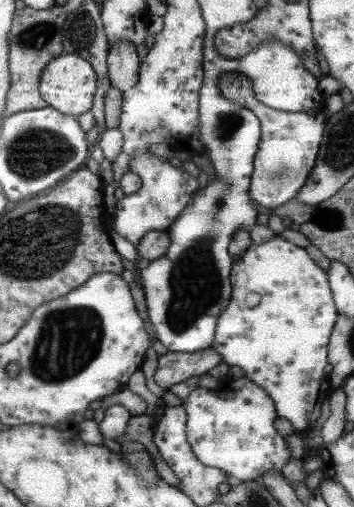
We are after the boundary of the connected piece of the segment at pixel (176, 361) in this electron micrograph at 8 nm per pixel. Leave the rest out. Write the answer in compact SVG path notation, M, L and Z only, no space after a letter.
M213 347L197 352L176 353L167 351L160 356L160 364L154 374L156 384L169 388L191 376L201 376L222 362L221 354Z

